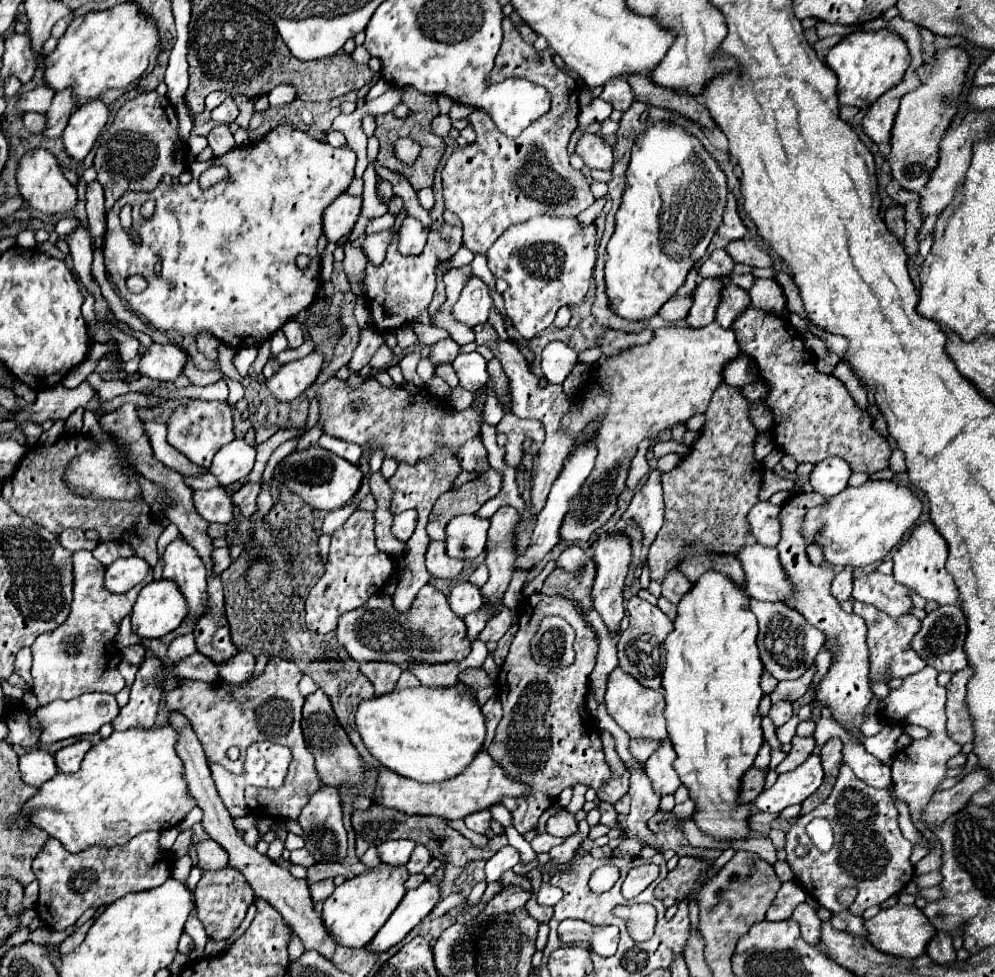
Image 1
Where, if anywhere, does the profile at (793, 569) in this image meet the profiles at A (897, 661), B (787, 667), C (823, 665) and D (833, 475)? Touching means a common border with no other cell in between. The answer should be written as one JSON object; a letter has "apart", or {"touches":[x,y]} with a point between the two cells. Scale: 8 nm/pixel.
{"A":{"touches":[865,642]},"B":{"touches":[806,619]},"C":{"touches":[822,678]},"D":{"touches":[820,494]}}

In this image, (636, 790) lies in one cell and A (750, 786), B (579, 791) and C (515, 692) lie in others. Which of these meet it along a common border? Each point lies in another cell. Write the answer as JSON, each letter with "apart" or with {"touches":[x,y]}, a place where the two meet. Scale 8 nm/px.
{"A":"apart","B":"apart","C":{"touches":[629,781]}}

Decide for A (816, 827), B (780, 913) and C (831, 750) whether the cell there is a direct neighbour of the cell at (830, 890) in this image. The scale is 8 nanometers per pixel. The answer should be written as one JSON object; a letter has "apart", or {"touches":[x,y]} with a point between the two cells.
{"A":{"touches":[810,838]},"B":{"touches":[800,886]},"C":{"touches":[828,794]}}

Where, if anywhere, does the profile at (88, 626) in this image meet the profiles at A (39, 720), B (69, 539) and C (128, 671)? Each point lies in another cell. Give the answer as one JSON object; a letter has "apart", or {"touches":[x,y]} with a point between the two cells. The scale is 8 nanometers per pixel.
{"A":{"touches":[76,696]},"B":{"touches":[82,549]},"C":{"touches":[121,673]}}

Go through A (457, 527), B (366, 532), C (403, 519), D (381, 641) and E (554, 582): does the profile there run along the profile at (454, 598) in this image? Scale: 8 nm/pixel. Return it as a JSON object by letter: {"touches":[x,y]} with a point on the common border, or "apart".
{"A":"apart","B":"apart","C":"apart","D":{"touches":[452,610]},"E":"apart"}

